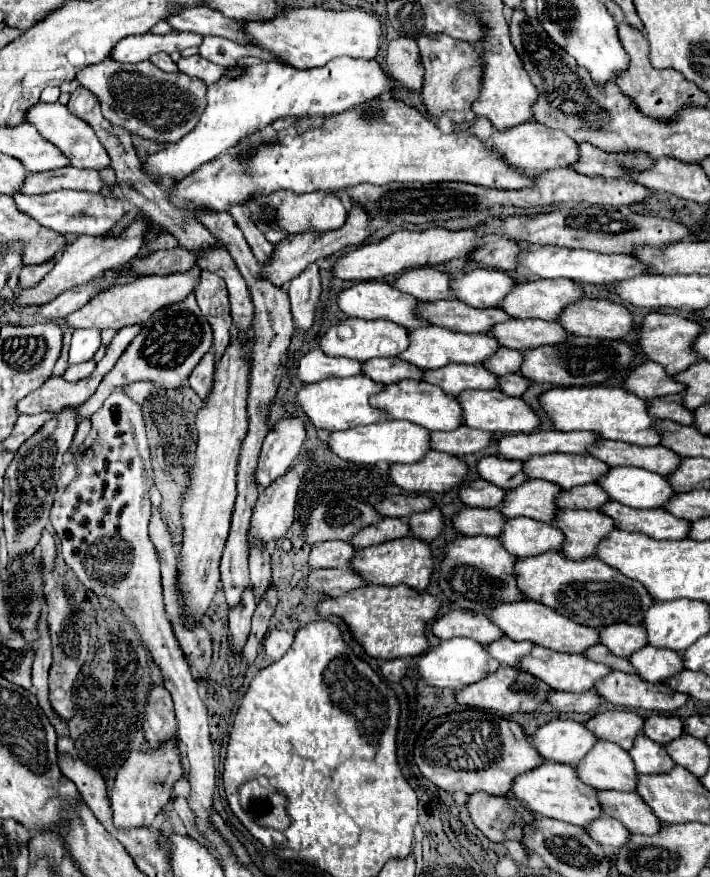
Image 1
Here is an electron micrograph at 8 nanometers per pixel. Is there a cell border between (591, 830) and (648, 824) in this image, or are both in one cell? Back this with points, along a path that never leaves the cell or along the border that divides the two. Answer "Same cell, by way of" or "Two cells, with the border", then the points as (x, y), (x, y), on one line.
Two cells, with the border (601, 815), (606, 815), (607, 817), (616, 819), (619, 823), (622, 823), (631, 832), (631, 834)

